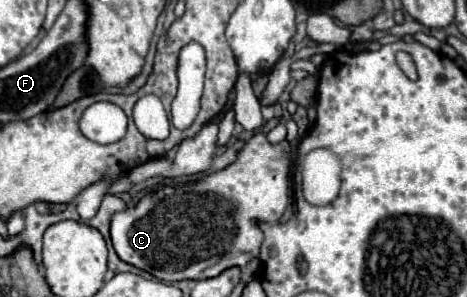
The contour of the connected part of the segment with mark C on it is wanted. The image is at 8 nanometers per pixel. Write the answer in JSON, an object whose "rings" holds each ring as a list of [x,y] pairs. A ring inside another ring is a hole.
{"rings":[[[257,132],[239,152],[237,160],[203,180],[179,186],[159,186],[155,192],[145,194],[137,206],[111,216],[111,242],[117,256],[159,280],[201,280],[203,272],[223,258],[233,258],[239,254],[257,256],[263,232],[253,224],[253,220],[265,220],[277,224],[289,202],[289,142],[269,144],[263,132]]]}

